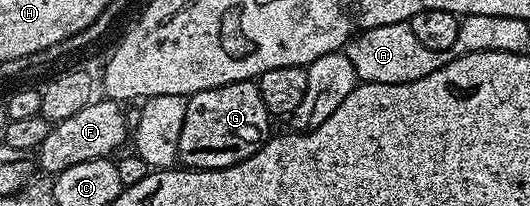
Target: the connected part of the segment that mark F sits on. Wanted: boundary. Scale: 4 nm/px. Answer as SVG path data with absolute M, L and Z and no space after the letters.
M97 98L83 106L83 110L71 114L71 118L63 118L63 122L50 127L47 138L43 138L43 142L35 149L36 167L42 173L56 174L67 170L67 166L79 166L79 162L112 157L112 152L125 140L125 116L121 108L118 101Z

